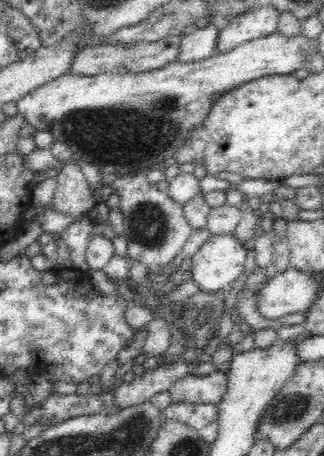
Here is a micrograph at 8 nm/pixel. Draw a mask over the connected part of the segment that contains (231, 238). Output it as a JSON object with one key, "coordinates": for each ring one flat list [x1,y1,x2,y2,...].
{"coordinates":[[234,234,213,235,191,257,191,279,198,291,214,293,230,286,244,273,246,253]]}

